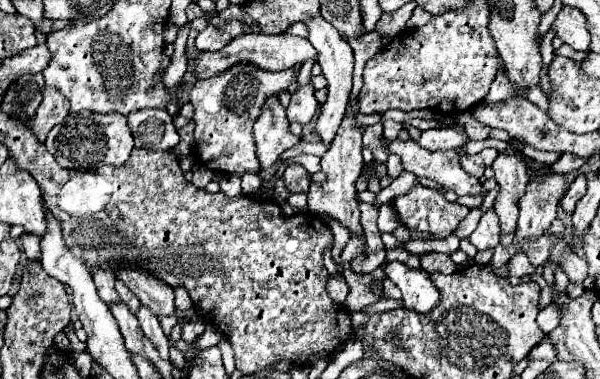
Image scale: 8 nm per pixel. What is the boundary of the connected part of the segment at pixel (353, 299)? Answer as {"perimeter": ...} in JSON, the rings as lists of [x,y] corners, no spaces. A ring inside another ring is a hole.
{"perimeter":[[[384,261],[377,269],[370,274],[356,275],[350,267],[346,267],[346,273],[344,273],[344,279],[350,287],[350,293],[344,301],[344,307],[350,311],[350,313],[356,313],[356,311],[362,311],[364,307],[368,305],[374,305],[378,302],[383,295],[383,288],[380,291],[370,291],[368,285],[376,281],[383,281],[385,278],[384,267],[387,262]]]}

